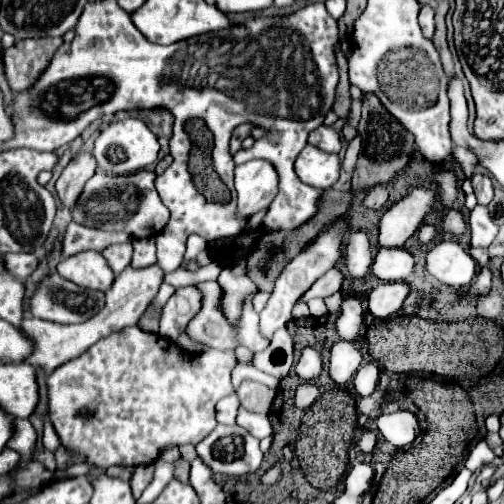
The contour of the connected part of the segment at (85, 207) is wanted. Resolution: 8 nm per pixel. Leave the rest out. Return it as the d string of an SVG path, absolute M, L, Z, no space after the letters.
M104 171L94 173L84 185L76 205L72 207L72 221L86 227L112 225L116 231L128 233L132 239L146 239L160 233L170 215L168 209L160 203L160 195L154 187L156 173L154 171L138 171L132 175L108 175Z

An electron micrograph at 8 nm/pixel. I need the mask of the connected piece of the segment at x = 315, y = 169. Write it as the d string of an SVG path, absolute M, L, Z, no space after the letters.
M306 145L296 159L296 173L304 183L328 189L340 177L340 157L324 153L314 145Z

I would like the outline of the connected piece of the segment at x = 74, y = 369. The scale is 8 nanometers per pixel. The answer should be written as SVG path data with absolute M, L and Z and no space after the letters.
M136 325L124 327L50 373L48 419L54 425L60 443L70 453L88 459L92 465L104 469L110 465L150 465L166 445L196 445L216 427L214 405L222 397L234 393L230 373L236 363L234 351L210 349L202 355L190 355L160 335L146 335L146 331L138 331Z

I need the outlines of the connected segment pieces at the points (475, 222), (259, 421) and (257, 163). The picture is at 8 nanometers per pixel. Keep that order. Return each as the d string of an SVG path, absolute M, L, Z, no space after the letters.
M476 205L470 211L468 225L470 225L470 233L472 233L472 247L488 247L498 233L498 227L494 225L494 221L490 217L488 207L484 207L484 205Z
M244 407L238 409L238 425L244 427L250 435L254 435L258 439L264 439L264 437L270 437L272 435L272 425L270 425L268 417L266 415L250 413Z
M254 159L236 167L234 185L238 191L238 213L250 217L276 197L278 173L270 161Z

